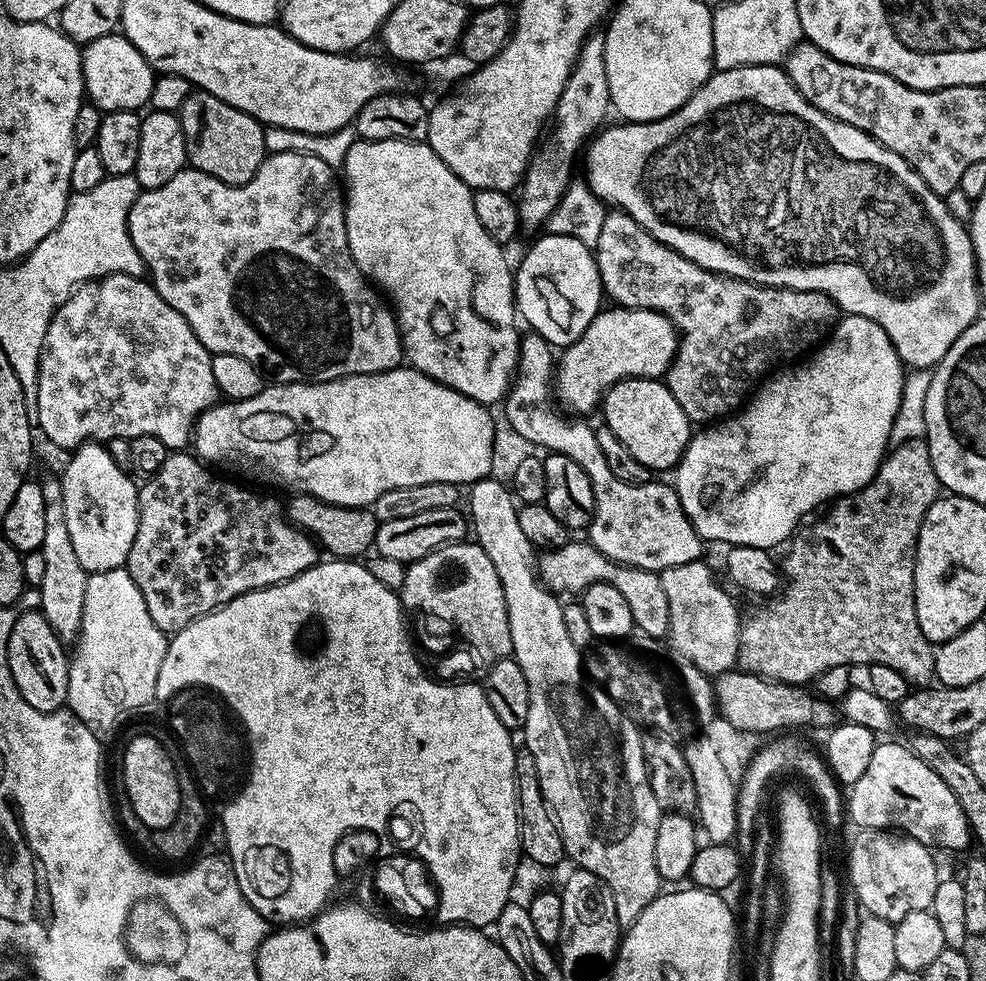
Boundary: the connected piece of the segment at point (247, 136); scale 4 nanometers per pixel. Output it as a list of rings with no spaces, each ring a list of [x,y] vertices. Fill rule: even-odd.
[[[203,90],[192,91],[186,102],[182,102],[178,115],[191,167],[227,184],[245,184],[254,178],[266,155],[265,125],[250,114],[222,102],[222,98],[214,98],[214,94]]]

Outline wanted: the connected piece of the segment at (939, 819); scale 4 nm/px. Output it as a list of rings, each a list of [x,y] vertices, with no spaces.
[[[877,743],[874,754],[870,754],[870,766],[858,782],[850,785],[847,817],[860,830],[878,828],[895,830],[922,842],[927,848],[964,848],[970,844],[968,819],[960,805],[960,799],[930,770],[922,758],[912,753],[911,747],[900,744]]]

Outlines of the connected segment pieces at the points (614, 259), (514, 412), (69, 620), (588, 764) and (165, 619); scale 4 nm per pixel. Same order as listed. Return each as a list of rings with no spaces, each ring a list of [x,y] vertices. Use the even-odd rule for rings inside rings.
[[[619,210],[607,213],[594,247],[594,259],[598,283],[603,295],[609,296],[613,305],[660,312],[676,328],[680,344],[667,370],[666,383],[670,394],[678,398],[678,406],[682,406],[688,419],[696,426],[733,415],[749,399],[750,393],[761,383],[769,369],[811,353],[838,323],[836,302],[826,294],[771,288],[733,276],[720,276],[690,262],[690,258],[682,258],[682,254],[670,250],[670,246],[658,242],[658,238],[642,230],[642,226],[638,226],[630,214]]]
[[[537,332],[521,335],[516,375],[502,401],[503,408],[509,426],[526,443],[537,444],[548,454],[562,454],[586,470],[586,478],[594,486],[594,518],[588,523],[586,540],[606,558],[615,564],[662,573],[670,566],[682,566],[705,555],[705,541],[686,518],[675,487],[671,483],[637,486],[614,478],[614,470],[610,470],[602,446],[598,446],[596,428],[584,421],[587,419],[573,418],[561,411],[554,399],[554,348]]]
[[[55,475],[43,477],[42,499],[46,501],[46,530],[42,537],[42,546],[38,550],[46,567],[38,586],[38,610],[44,615],[46,622],[50,622],[61,640],[72,642],[80,634],[82,606],[86,606],[86,582],[90,574],[84,569],[82,562],[78,562],[78,553],[70,542],[70,530],[66,527],[66,510],[62,502],[62,486]]]
[[[492,479],[477,480],[475,484],[467,489],[466,504],[468,500],[468,508],[466,507],[466,512],[470,517],[471,531],[473,533],[476,531],[476,536],[474,536],[475,543],[479,544],[482,550],[486,550],[486,558],[490,558],[490,562],[494,562],[498,582],[502,582],[502,594],[506,598],[506,614],[510,622],[512,656],[518,662],[518,666],[522,666],[522,674],[526,674],[526,686],[530,686],[530,714],[526,714],[526,722],[522,729],[522,735],[524,735],[523,747],[532,755],[536,763],[542,794],[546,798],[548,807],[552,809],[552,815],[556,817],[556,824],[560,828],[565,857],[569,861],[572,859],[576,863],[573,865],[577,869],[594,874],[598,878],[602,878],[602,882],[606,882],[606,886],[611,890],[614,898],[614,914],[618,918],[621,929],[626,930],[630,926],[634,926],[634,922],[638,922],[638,914],[642,914],[642,910],[646,910],[646,906],[650,906],[650,902],[654,902],[654,898],[659,896],[662,891],[662,881],[658,874],[658,866],[654,866],[654,838],[658,838],[658,822],[660,821],[662,810],[658,806],[658,802],[654,798],[654,790],[650,786],[648,767],[644,757],[644,736],[642,732],[639,732],[641,729],[638,727],[637,721],[631,715],[626,714],[625,710],[616,704],[601,686],[593,683],[586,675],[585,667],[582,663],[581,649],[576,648],[574,642],[570,642],[570,637],[566,635],[566,625],[562,618],[564,604],[561,597],[541,580],[537,555],[534,553],[532,543],[526,538],[526,534],[522,534],[522,526],[518,522],[518,514],[516,513],[517,501],[505,481],[503,484],[500,480]]]
[[[188,450],[169,451],[166,462],[157,472],[151,473],[147,477],[145,484],[141,483],[138,488],[138,534],[134,534],[134,546],[130,546],[128,563],[126,565],[127,579],[131,580],[134,587],[142,590],[142,598],[146,601],[146,610],[150,610],[150,618],[154,618],[154,626],[166,634],[175,634],[182,631],[190,622],[194,622],[199,616],[205,616],[207,612],[212,612],[215,608],[220,608],[223,604],[228,604],[234,598],[238,598],[247,592],[269,588],[275,584],[286,582],[306,570],[310,570],[318,563],[318,545],[311,536],[308,536],[301,528],[295,528],[286,515],[286,508],[272,496],[263,496],[260,492],[251,492],[248,488],[243,488],[240,484],[235,484],[232,480],[219,480],[215,476],[217,473],[210,470],[209,465],[197,458]]]

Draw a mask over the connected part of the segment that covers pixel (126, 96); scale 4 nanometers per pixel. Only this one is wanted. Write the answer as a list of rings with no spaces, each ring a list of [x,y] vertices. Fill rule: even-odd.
[[[123,34],[103,36],[83,45],[82,70],[87,99],[95,104],[101,113],[122,110],[135,112],[143,109],[148,104],[157,77],[147,58]]]

